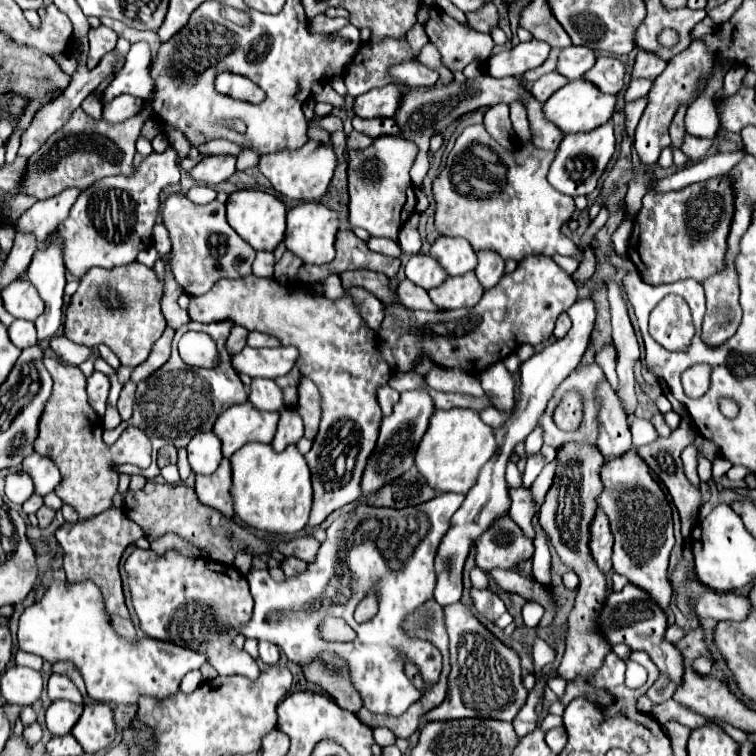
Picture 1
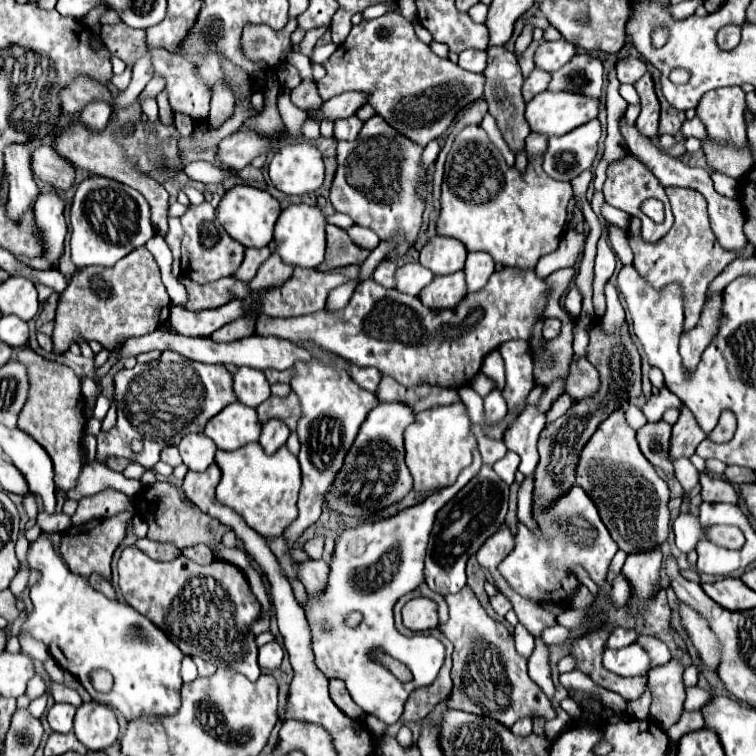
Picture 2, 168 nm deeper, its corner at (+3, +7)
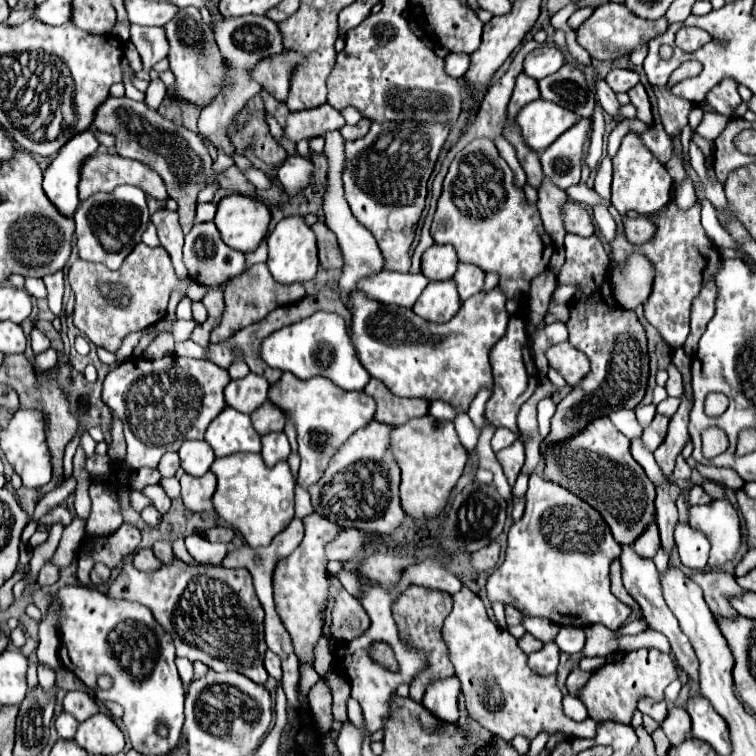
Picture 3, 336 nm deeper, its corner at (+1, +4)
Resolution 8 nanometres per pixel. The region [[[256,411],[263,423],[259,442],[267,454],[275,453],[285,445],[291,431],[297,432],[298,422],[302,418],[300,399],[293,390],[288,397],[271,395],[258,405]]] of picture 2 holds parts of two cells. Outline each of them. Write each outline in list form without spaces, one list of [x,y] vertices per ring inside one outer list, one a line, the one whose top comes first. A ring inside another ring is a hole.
[[[292,390],[288,397],[276,397],[271,395],[267,401],[256,408],[261,423],[267,423],[270,419],[281,419],[288,425],[290,432],[297,432],[298,422],[302,418],[300,399]]]
[[[270,419],[267,423],[262,424],[261,437],[259,439],[260,445],[264,448],[265,453],[275,453],[276,450],[285,445],[290,433],[290,428],[284,421]]]

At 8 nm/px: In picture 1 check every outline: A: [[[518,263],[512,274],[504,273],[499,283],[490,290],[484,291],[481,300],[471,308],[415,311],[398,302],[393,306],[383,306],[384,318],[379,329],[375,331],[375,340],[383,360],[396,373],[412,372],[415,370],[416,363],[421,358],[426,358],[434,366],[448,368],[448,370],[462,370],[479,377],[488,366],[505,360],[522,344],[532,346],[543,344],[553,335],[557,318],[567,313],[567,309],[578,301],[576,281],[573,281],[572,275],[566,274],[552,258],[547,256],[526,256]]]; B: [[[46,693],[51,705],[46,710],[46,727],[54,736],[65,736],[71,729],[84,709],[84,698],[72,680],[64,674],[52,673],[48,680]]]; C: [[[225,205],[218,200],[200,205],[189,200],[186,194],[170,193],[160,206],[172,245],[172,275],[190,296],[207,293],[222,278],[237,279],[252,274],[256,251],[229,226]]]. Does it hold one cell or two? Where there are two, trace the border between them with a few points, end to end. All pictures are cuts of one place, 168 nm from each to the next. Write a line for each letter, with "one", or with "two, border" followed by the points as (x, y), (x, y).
A: one
B: two, border (52, 702), (56, 699), (69, 699), (83, 705)
C: one

